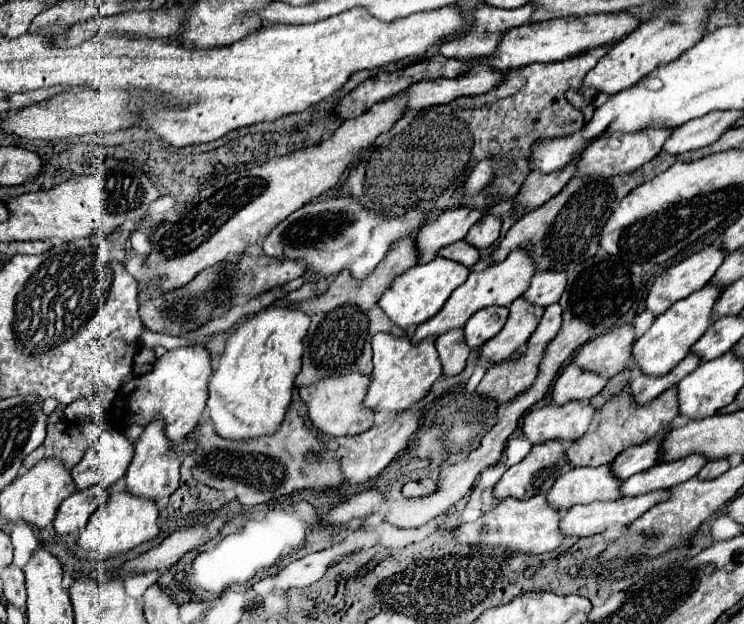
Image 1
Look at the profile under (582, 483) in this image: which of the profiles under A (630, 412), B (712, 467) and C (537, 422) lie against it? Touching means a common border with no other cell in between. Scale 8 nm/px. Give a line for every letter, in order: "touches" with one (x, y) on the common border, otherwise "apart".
A: touches (591, 466)
B: apart
C: apart

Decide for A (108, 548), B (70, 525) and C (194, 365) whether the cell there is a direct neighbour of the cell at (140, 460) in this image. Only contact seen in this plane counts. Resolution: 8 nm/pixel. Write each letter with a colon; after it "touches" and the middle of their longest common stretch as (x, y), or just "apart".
A: touches (137, 495)
B: apart
C: touches (163, 427)

